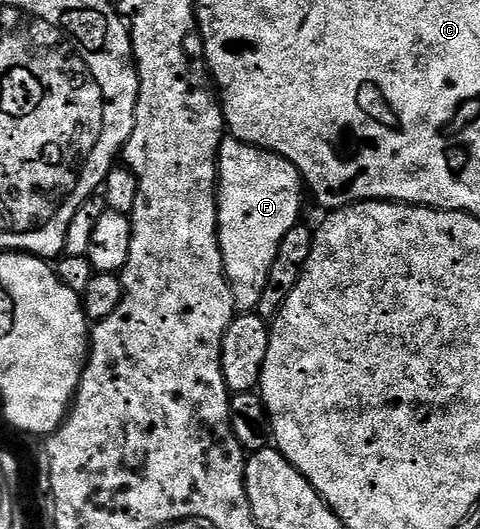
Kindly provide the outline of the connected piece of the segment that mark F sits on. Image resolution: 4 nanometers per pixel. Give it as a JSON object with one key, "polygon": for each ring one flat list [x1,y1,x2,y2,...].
{"polygon":[[223,139,218,151,218,245,239,313,250,314,257,309,284,234,299,227,302,192,304,196,302,175,292,162,251,144]]}

